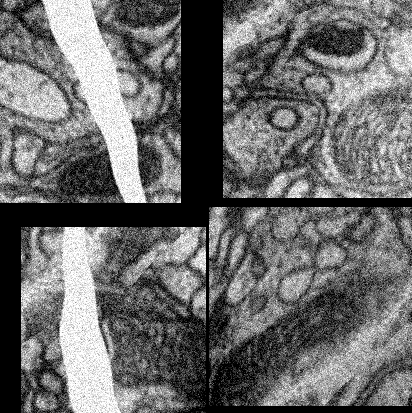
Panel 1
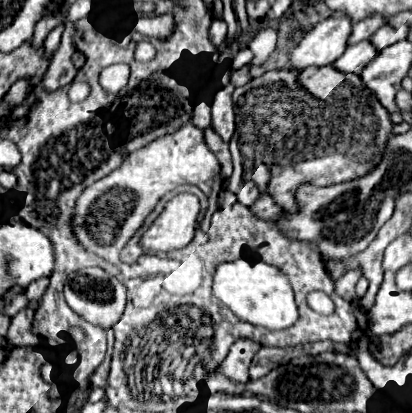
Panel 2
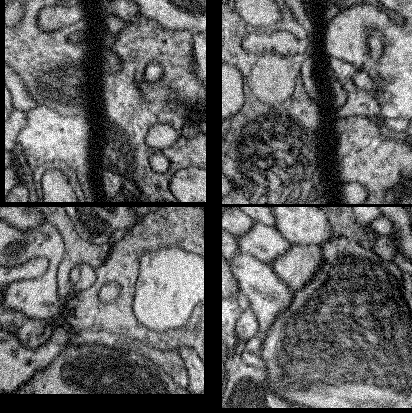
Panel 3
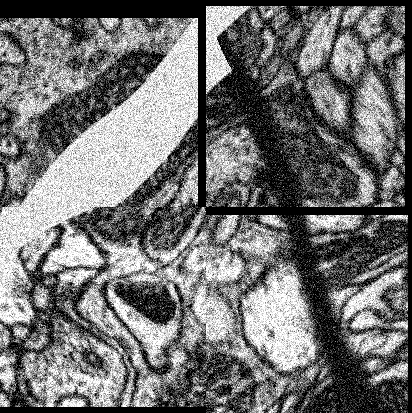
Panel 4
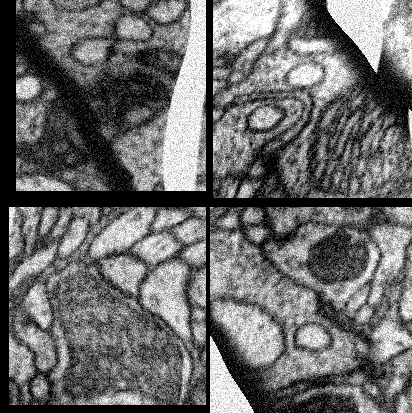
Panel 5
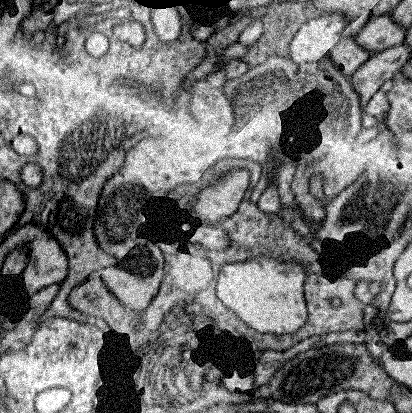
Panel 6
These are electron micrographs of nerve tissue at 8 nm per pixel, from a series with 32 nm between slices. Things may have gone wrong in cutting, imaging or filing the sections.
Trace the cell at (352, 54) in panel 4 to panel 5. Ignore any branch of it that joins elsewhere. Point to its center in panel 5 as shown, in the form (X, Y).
(156, 248)

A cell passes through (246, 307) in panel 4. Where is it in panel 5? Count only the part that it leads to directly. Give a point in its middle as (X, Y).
(240, 334)

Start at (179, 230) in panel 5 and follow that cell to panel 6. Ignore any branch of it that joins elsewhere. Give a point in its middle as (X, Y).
(410, 13)

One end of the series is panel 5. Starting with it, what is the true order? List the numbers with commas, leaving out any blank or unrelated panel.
5, 1, 2, 3, 6, 4

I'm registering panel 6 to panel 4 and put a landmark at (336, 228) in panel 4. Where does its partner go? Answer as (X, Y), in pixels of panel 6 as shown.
(353, 169)

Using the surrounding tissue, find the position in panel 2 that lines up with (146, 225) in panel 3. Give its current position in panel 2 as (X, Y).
(277, 235)

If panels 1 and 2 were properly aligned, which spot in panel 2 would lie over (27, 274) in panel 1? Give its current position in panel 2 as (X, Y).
(241, 46)

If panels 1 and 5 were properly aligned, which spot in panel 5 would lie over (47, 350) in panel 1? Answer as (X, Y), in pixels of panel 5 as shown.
(42, 359)

